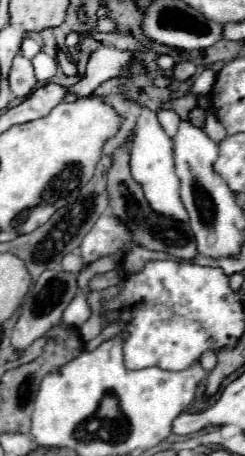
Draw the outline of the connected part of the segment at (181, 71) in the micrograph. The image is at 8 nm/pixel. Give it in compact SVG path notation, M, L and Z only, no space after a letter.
M192 61L178 63L178 65L174 67L174 77L180 79L180 81L186 81L186 79L190 79L190 77L196 73L196 69L198 69L198 67L196 67Z

